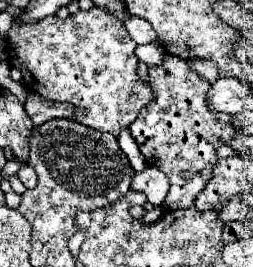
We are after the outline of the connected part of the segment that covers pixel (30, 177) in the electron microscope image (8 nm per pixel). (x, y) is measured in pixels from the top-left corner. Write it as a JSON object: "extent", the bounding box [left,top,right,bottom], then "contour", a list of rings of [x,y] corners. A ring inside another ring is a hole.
{"extent":[16,164,36,188],"contour":[[[24,164],[24,166],[16,172],[16,176],[20,178],[20,182],[22,182],[26,188],[34,188],[34,186],[36,186],[36,172],[34,172],[32,166]]]}

